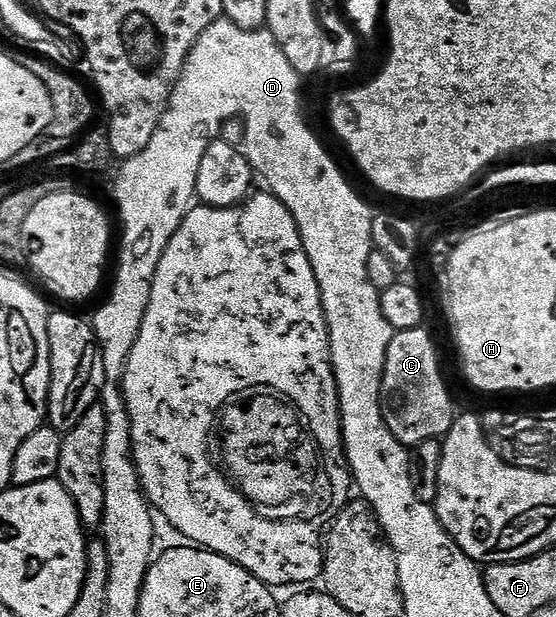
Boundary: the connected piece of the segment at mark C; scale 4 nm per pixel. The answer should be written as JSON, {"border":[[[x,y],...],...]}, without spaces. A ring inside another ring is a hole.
{"border":[[[425,326],[417,327],[416,329],[408,329],[407,331],[395,331],[392,341],[388,345],[388,357],[384,361],[384,377],[382,378],[382,401],[384,413],[384,421],[388,425],[388,429],[392,429],[392,437],[396,437],[396,441],[403,443],[407,449],[413,449],[419,447],[424,441],[429,439],[441,440],[446,434],[450,432],[451,425],[454,424],[456,418],[456,410],[454,411],[454,403],[450,400],[450,391],[446,388],[448,385],[447,380],[444,378],[444,367],[440,362],[440,357],[438,361],[438,351],[434,348],[434,339],[432,336],[426,332],[427,328]]]}

